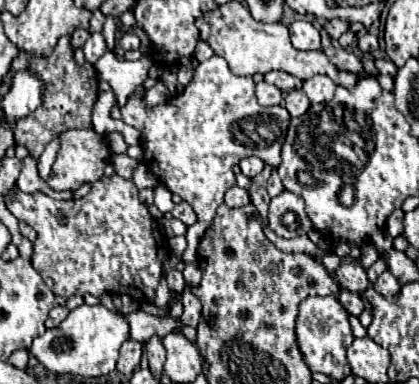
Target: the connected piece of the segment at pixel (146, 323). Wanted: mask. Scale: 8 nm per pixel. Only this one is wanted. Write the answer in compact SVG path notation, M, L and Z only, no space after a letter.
M134 311L130 315L126 315L128 323L130 323L130 337L134 341L142 341L146 343L152 335L168 335L172 333L174 329L182 329L182 321L178 317L156 317L156 315L150 315L146 311Z

